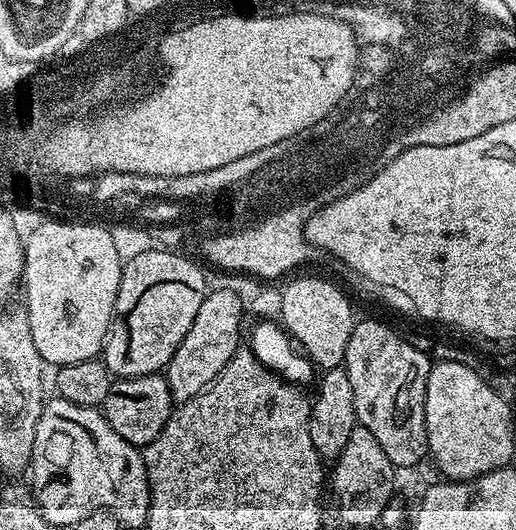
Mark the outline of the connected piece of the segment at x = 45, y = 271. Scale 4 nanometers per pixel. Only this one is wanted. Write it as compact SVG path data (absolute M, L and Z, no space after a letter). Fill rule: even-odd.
M48 218L37 231L27 234L24 240L22 292L24 288L23 299L28 310L30 333L45 365L73 364L95 360L101 355L116 316L121 271L122 258L115 249L114 235L103 223L61 222L56 218Z

